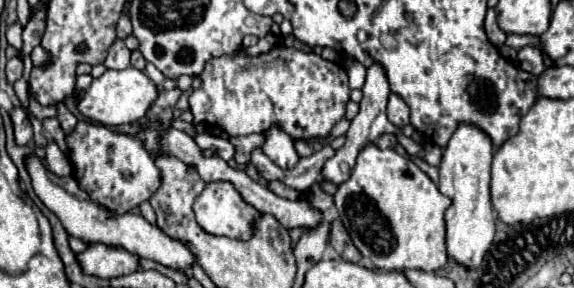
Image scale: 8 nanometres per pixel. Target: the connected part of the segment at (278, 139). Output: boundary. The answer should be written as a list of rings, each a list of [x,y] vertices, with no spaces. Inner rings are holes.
[[[272,125],[268,131],[264,131],[264,143],[262,143],[262,153],[272,159],[278,167],[288,169],[298,163],[298,153],[294,151],[294,139],[280,131],[280,127]]]

